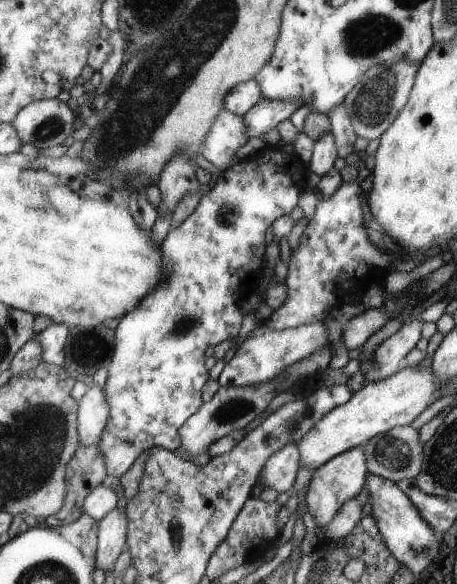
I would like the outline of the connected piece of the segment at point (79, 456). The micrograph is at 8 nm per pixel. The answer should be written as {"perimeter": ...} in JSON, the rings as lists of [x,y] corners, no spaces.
{"perimeter":[[[97,445],[78,446],[65,467],[65,492],[60,509],[41,521],[47,528],[57,528],[76,521],[83,512],[83,499],[100,482],[106,482],[103,457]]]}

